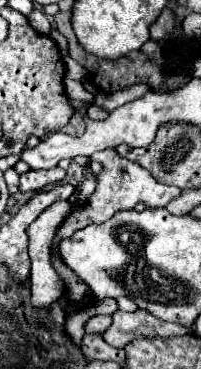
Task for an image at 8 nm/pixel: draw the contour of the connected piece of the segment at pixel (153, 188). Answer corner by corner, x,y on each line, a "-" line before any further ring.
113,147
93,153
91,159
103,163
103,171
101,171
101,175
99,175
97,189
95,189
93,197
89,199
89,203
87,203
81,211
73,211
73,213
67,217
67,221
59,227
59,231
57,231
57,235
55,235
55,241
71,237
71,235
73,235
77,229
81,229
83,225
107,221
109,217
113,217
113,213
117,213
117,211
121,211
121,209
133,209
139,201
147,203
147,207
165,207
169,201
177,199
177,197
183,193
183,189
179,189
179,187
173,187
173,185
165,185
165,183
155,181
155,177
153,177
145,167
141,167
141,165
135,163
135,161
129,161
129,159
121,157

